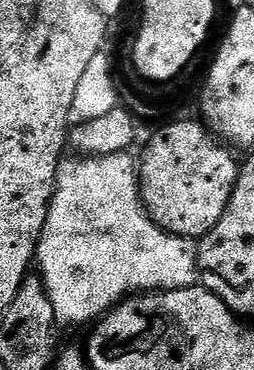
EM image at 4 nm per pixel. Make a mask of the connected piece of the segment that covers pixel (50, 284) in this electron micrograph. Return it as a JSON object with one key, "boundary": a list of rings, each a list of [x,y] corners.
{"boundary":[[[132,152],[112,153],[102,157],[91,157],[88,155],[73,155],[73,158],[62,160],[57,169],[57,182],[53,188],[53,198],[49,204],[47,223],[41,232],[41,238],[37,244],[37,256],[35,258],[36,268],[39,270],[42,282],[45,284],[46,295],[54,308],[54,319],[58,326],[85,325],[96,322],[105,316],[109,310],[114,309],[118,303],[134,295],[140,295],[150,291],[164,291],[167,289],[188,289],[190,285],[198,284],[199,270],[197,268],[197,250],[192,240],[177,237],[173,233],[167,233],[160,229],[145,212],[145,204],[141,202],[141,186],[139,184],[139,165],[132,157]]]}

